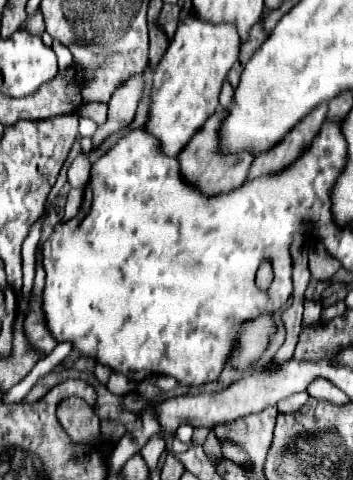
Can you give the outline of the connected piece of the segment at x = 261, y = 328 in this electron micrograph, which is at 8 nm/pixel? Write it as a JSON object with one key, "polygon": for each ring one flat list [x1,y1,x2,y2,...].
{"polygon":[[264,314,262,318,244,324,240,330,242,336,238,340,238,348,230,358,234,366,238,370,246,370,252,362,256,362,268,348,269,339,274,336,276,329,273,314]]}

